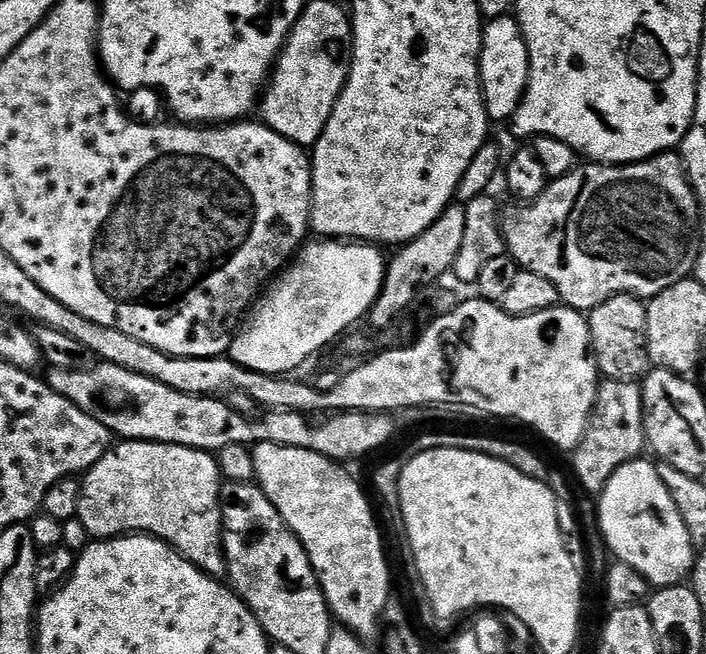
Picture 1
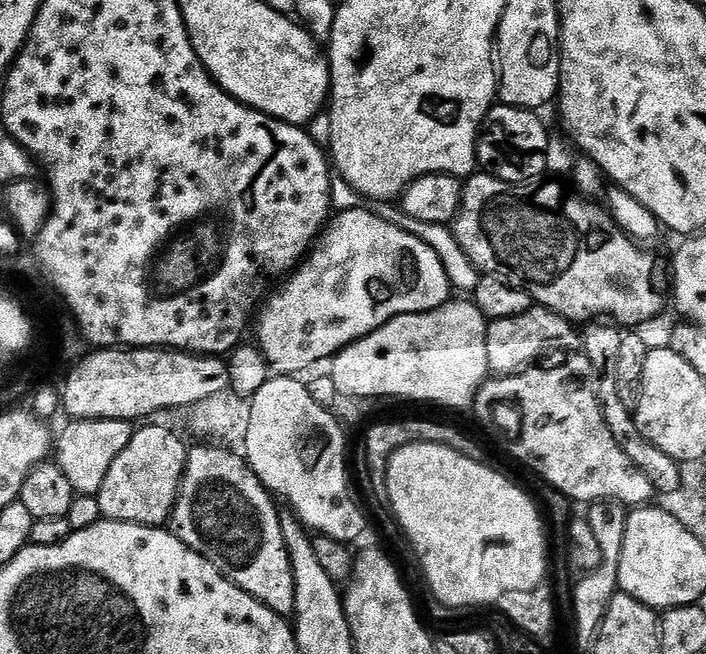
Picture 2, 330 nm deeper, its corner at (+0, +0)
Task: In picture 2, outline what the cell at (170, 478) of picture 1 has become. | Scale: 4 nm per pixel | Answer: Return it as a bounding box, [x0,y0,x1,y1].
[95,423,189,528]

